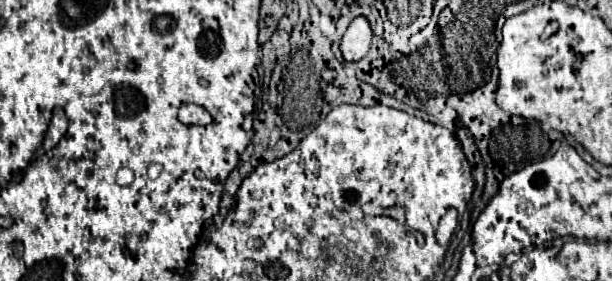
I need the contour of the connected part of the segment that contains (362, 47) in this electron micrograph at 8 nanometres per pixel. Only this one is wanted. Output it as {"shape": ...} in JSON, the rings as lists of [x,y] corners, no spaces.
{"shape":[[[355,17],[341,39],[341,55],[345,61],[359,61],[367,55],[371,43],[371,27],[365,17]]]}

